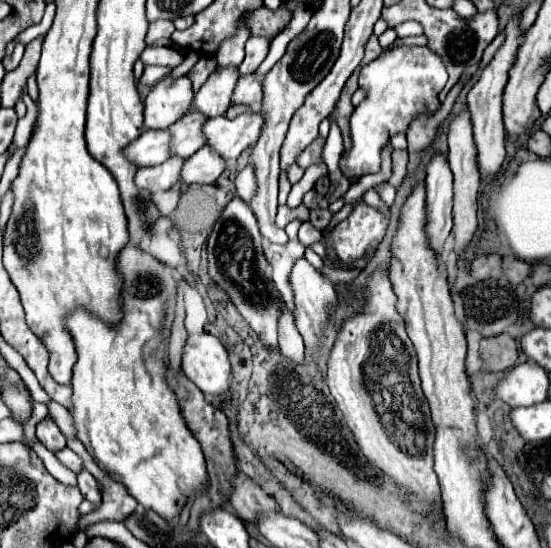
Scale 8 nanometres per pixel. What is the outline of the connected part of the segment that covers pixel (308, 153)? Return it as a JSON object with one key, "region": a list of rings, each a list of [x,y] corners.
{"region":[[[314,140],[314,144],[310,144],[304,152],[300,152],[300,156],[296,158],[296,162],[302,166],[302,168],[308,168],[310,164],[314,164],[314,162],[320,162],[322,160],[322,156],[320,156],[320,152],[322,152],[322,146],[324,146],[324,140]]]}

